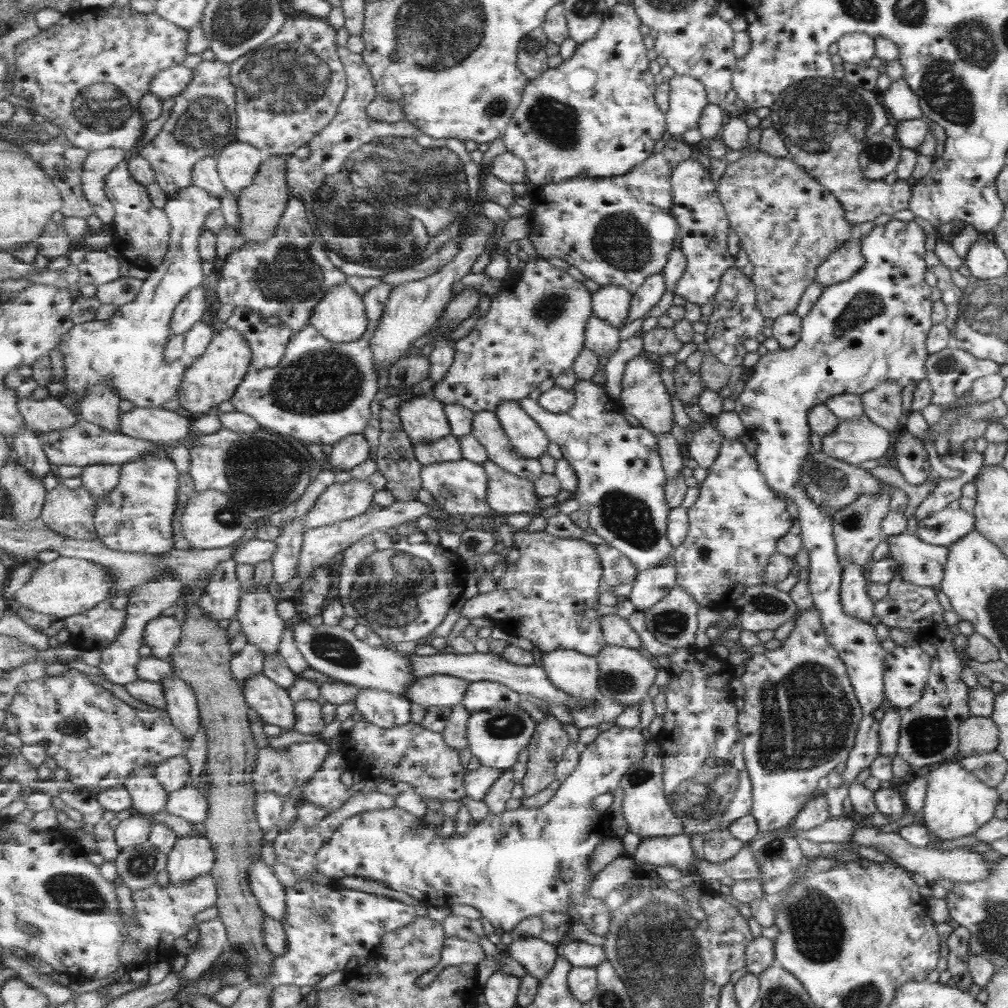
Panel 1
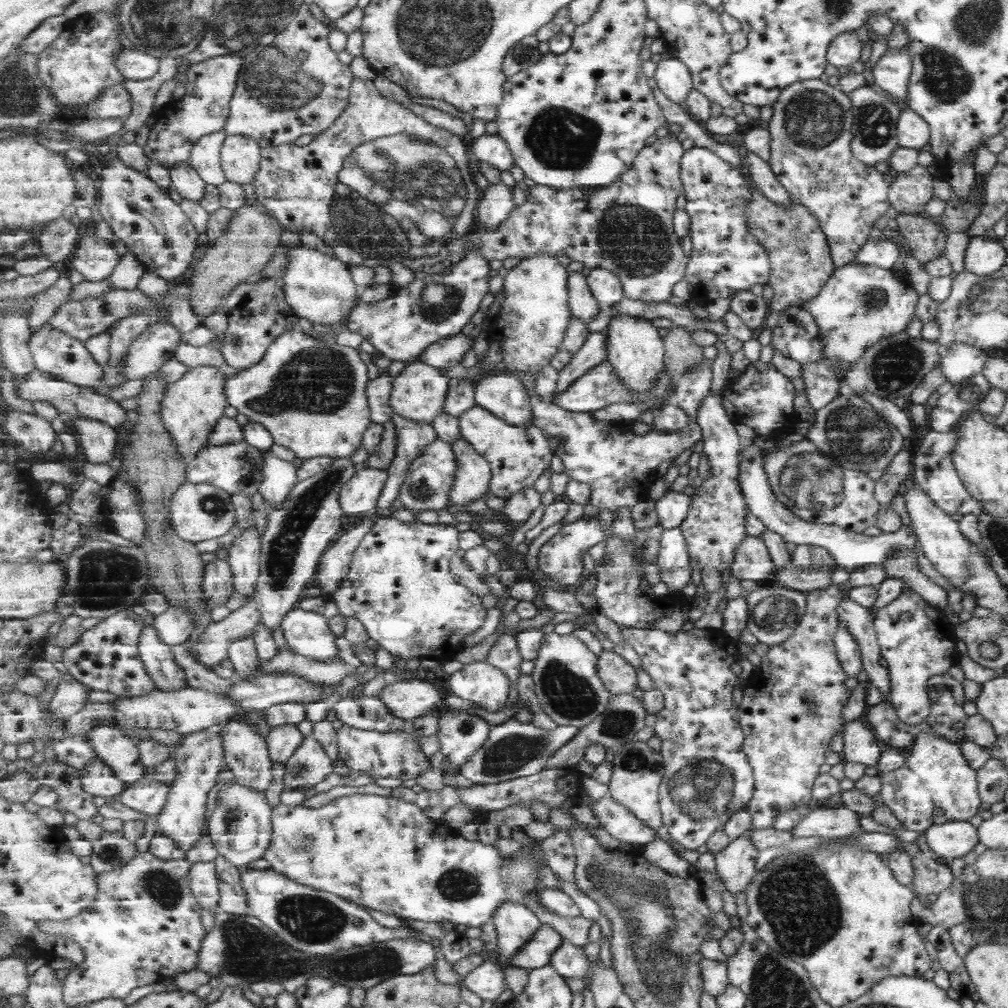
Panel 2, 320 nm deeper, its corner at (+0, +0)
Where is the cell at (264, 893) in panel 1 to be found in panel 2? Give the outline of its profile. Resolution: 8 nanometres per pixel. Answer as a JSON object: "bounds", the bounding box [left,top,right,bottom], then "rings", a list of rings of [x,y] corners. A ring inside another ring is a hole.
{"bounds":[206,782,273,871],"rings":[[[236,782],[222,787],[217,792],[216,807],[206,818],[207,834],[218,853],[235,868],[239,868],[240,871],[251,870],[247,868],[248,864],[265,858],[267,849],[271,846],[273,813],[273,808],[269,806],[262,792]]]}

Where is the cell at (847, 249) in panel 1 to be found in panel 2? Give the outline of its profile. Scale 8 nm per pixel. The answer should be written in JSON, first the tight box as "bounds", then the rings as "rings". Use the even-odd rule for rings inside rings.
{"bounds":[853,236,900,270],"rings":[[[884,236],[876,239],[868,237],[868,241],[859,247],[853,264],[876,266],[880,269],[890,270],[891,264],[897,262],[900,254],[897,245]]]}

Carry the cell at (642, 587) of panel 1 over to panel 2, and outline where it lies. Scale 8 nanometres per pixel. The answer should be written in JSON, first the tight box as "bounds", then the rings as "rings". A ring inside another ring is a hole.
{"bounds":[654,528,692,571],"rings":[[[680,528],[663,531],[657,551],[657,559],[654,563],[656,563],[660,571],[690,568],[692,566],[689,545]]]}

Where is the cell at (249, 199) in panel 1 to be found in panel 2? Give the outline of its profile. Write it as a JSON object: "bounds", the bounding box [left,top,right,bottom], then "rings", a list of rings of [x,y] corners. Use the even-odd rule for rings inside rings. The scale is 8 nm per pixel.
{"bounds":[189,204,284,319],"rings":[[[245,204],[238,208],[231,219],[227,232],[220,236],[212,247],[208,247],[202,259],[194,266],[194,272],[189,279],[191,294],[190,305],[195,314],[202,319],[219,312],[222,301],[226,300],[232,291],[242,283],[258,278],[267,270],[270,262],[281,245],[281,234],[284,228],[279,221],[260,204]]]}

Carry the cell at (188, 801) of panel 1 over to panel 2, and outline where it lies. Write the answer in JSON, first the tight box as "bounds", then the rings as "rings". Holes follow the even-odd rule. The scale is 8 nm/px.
{"bounds":[117,776,171,815],"rings":[[[145,776],[134,785],[127,786],[117,799],[133,810],[158,815],[167,804],[170,788],[171,783]]]}

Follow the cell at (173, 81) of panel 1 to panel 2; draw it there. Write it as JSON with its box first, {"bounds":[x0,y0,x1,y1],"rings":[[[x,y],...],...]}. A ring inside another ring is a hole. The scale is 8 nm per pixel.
{"bounds":[114,50,160,80],"rings":[[[121,50],[114,58],[121,74],[129,80],[147,80],[153,78],[160,69],[160,60],[149,54],[134,50]]]}

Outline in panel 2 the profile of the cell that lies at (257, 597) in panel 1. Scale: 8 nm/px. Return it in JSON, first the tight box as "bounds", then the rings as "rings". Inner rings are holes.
{"bounds":[228,527,262,600],"rings":[[[256,527],[247,532],[234,528],[230,534],[236,537],[228,550],[228,561],[235,577],[234,585],[237,592],[246,594],[249,596],[247,600],[251,600],[260,575],[262,536],[259,536]]]}

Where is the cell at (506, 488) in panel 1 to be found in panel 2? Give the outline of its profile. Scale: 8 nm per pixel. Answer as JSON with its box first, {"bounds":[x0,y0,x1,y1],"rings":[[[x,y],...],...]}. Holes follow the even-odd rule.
{"bounds":[450,439,492,509],"rings":[[[464,439],[453,442],[453,451],[457,456],[457,474],[454,480],[454,487],[452,488],[450,499],[453,506],[462,509],[464,504],[469,504],[471,500],[479,500],[485,494],[491,494],[490,482],[492,479],[492,468],[490,463],[481,454],[476,452],[476,449],[471,443],[466,442]]]}

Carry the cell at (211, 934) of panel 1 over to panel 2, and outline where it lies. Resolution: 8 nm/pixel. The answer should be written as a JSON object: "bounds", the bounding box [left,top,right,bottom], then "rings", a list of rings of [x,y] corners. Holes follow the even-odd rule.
{"bounds":[190,861,221,913],"rings":[[[215,861],[213,862],[195,862],[190,870],[190,886],[195,897],[202,906],[202,910],[212,911],[215,913],[220,911],[221,892],[219,889],[219,877],[215,870]]]}

